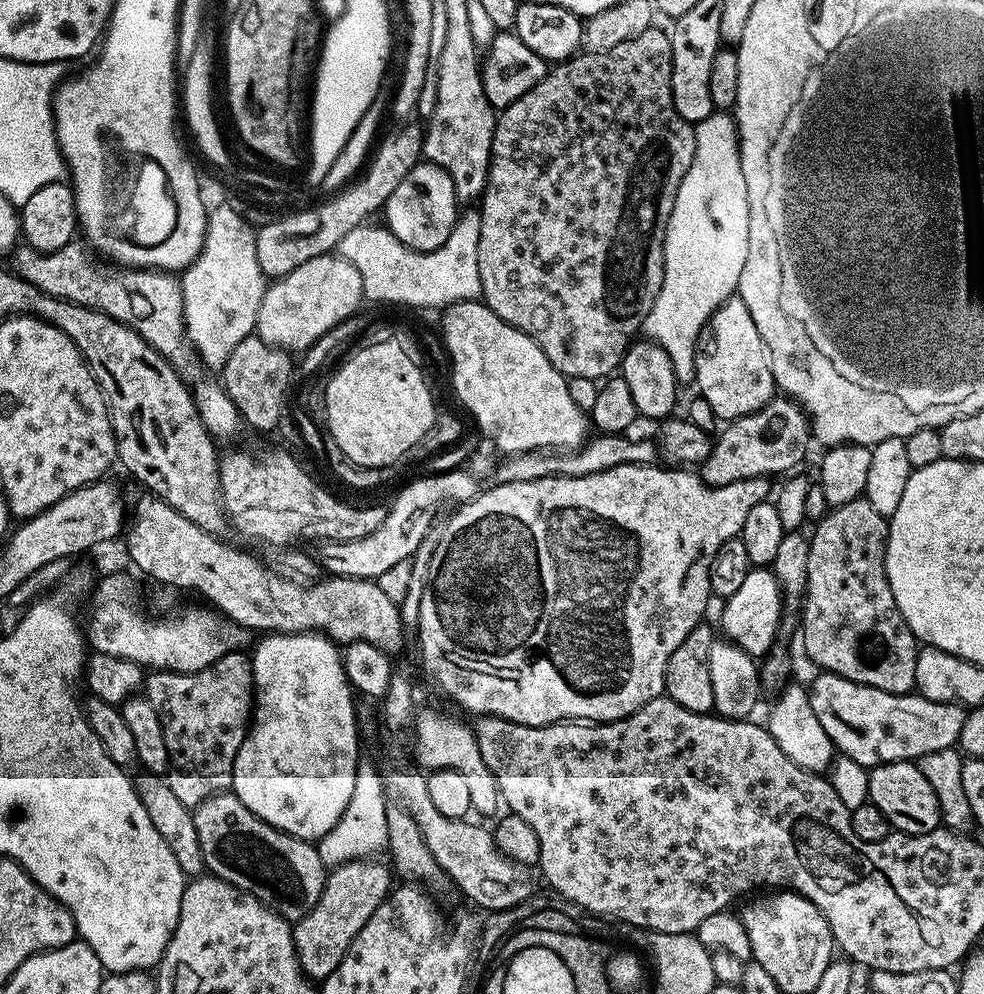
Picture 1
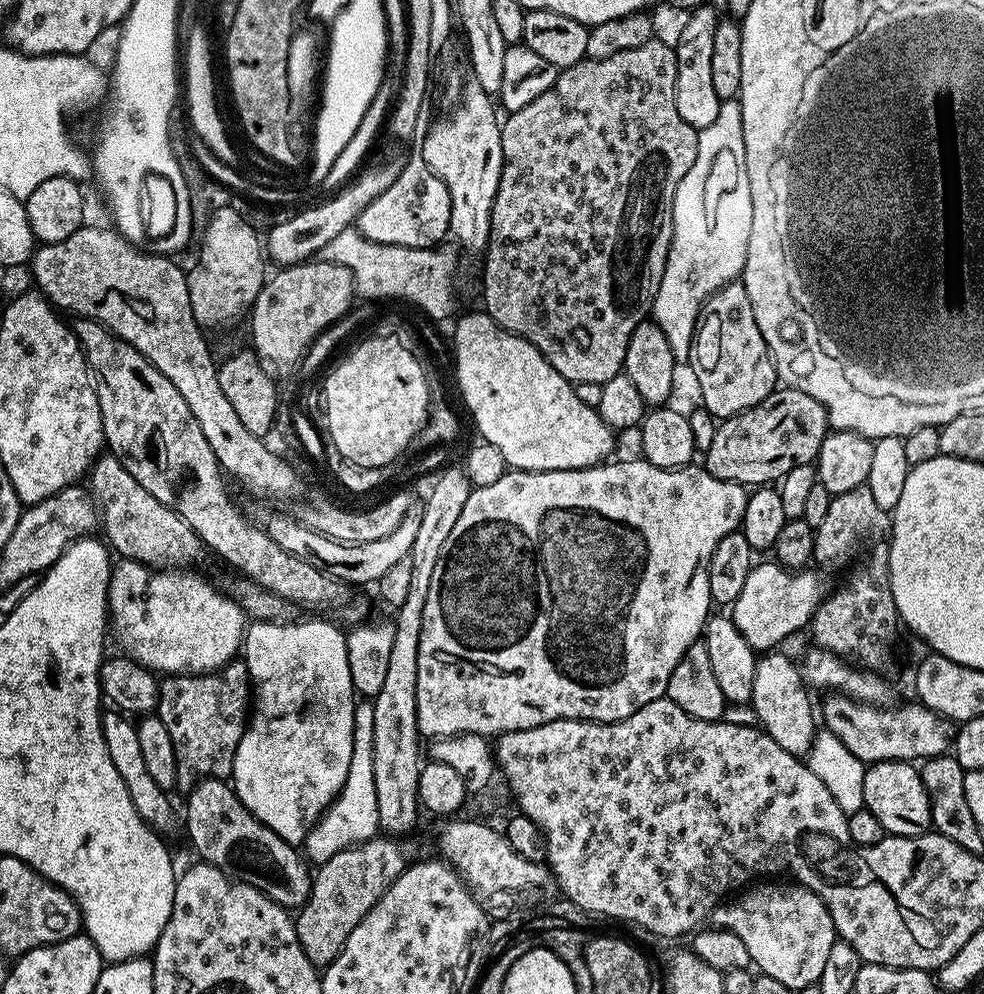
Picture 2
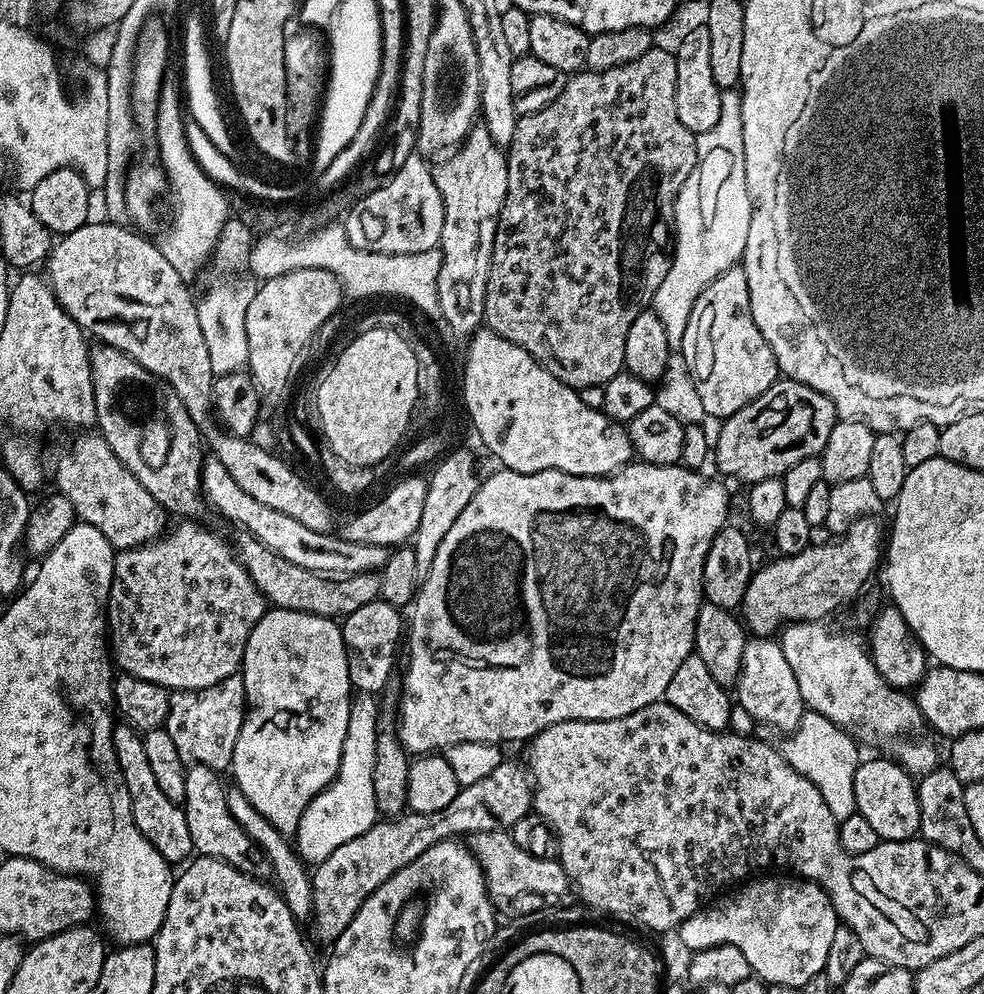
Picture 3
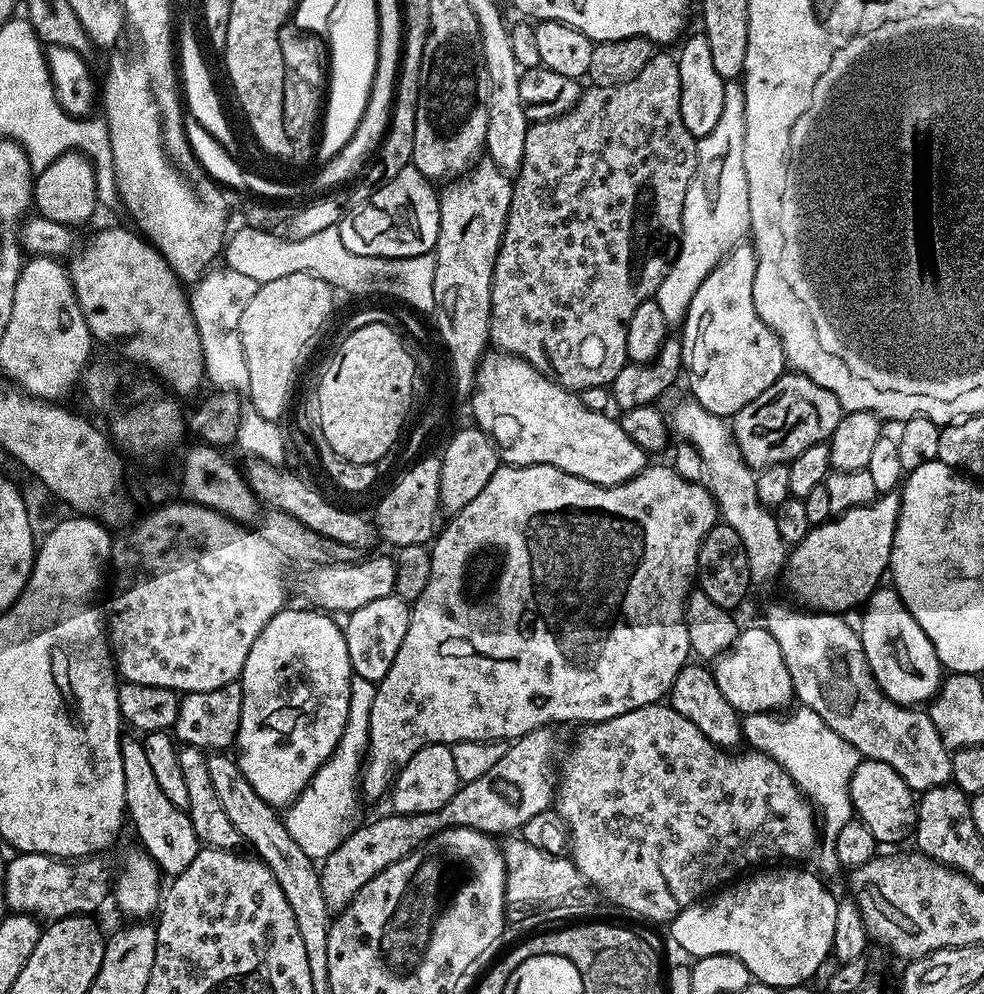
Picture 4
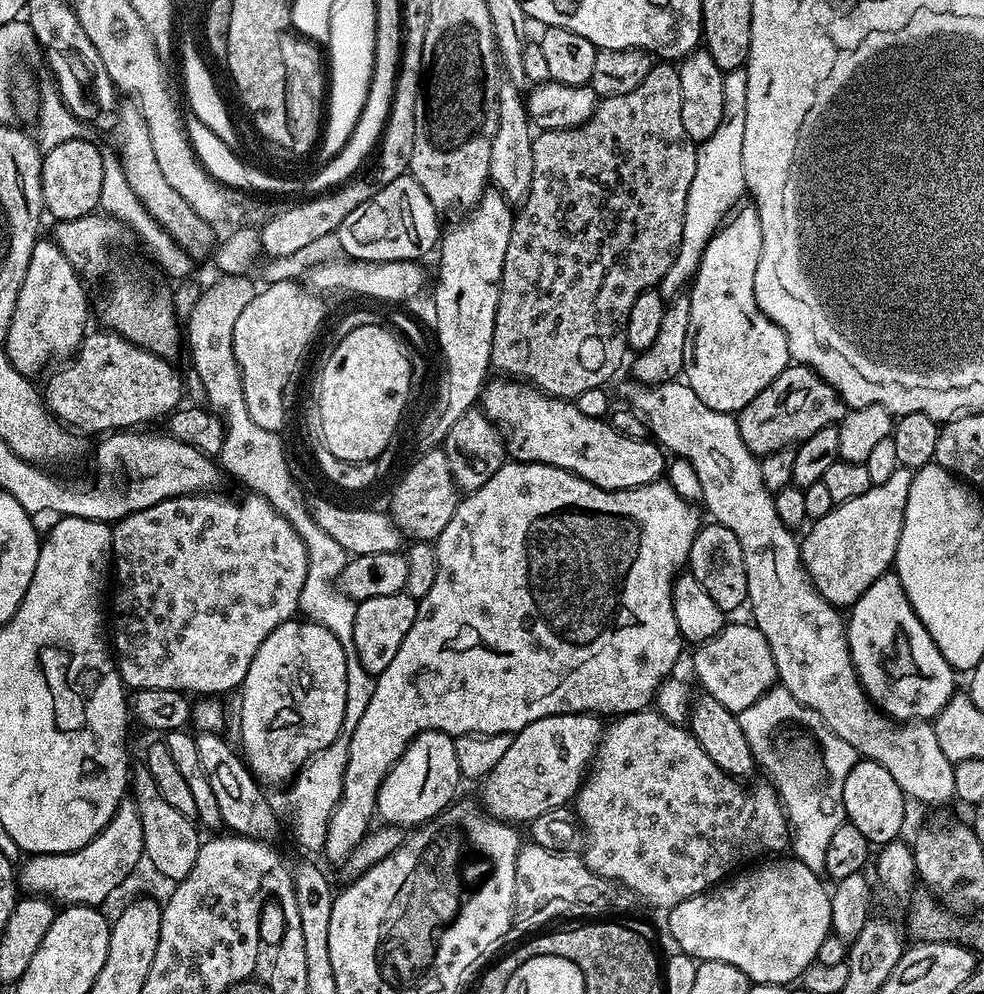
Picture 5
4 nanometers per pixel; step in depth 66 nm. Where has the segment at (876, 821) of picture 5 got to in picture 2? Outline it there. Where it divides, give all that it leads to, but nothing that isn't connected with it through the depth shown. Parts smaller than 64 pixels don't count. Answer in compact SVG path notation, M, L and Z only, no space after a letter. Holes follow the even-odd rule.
M884 760L864 773L864 807L882 822L885 833L893 836L921 836L932 828L932 803L919 771L903 760Z

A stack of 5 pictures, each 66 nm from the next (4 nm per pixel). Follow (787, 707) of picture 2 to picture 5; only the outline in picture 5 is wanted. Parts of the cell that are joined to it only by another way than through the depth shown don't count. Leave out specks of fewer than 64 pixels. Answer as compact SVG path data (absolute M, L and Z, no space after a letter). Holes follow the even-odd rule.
M725 623L724 629L717 636L699 645L692 656L692 668L700 679L700 684L707 695L718 698L726 710L740 713L746 706L754 706L762 694L777 687L778 677L774 666L774 654L770 654L770 642L758 630L755 624Z

